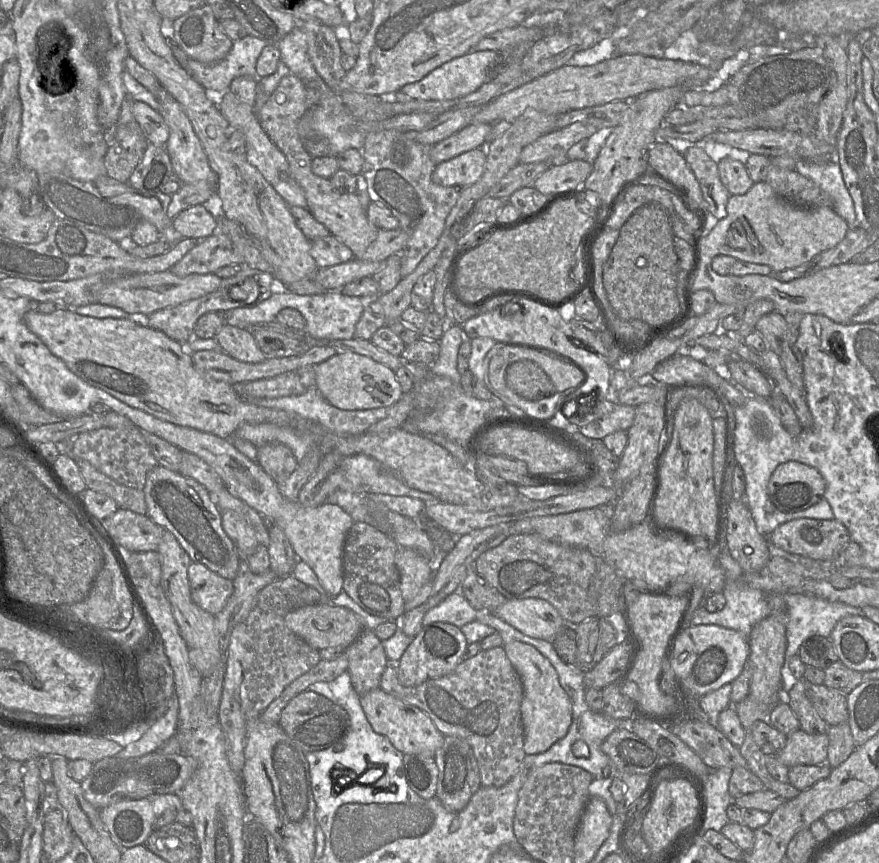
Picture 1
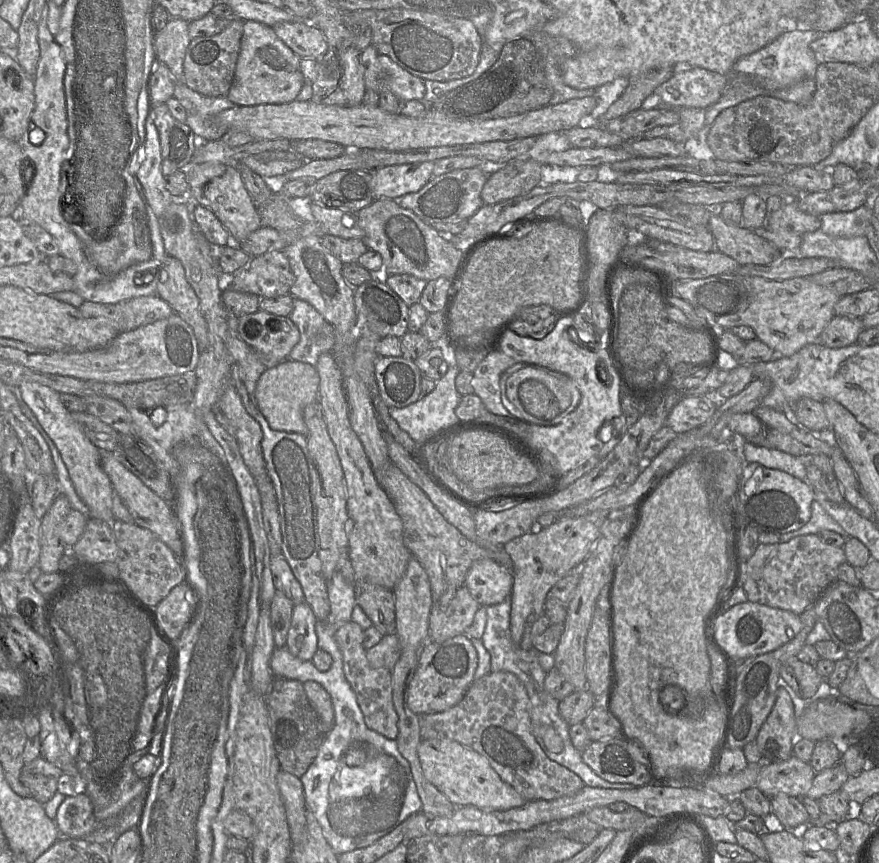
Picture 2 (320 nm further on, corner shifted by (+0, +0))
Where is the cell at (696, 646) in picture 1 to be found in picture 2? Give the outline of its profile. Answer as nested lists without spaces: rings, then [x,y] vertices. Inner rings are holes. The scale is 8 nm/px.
[[[745,602],[724,611],[715,622],[715,638],[735,658],[749,658],[776,650],[800,631],[799,615],[766,605]]]

